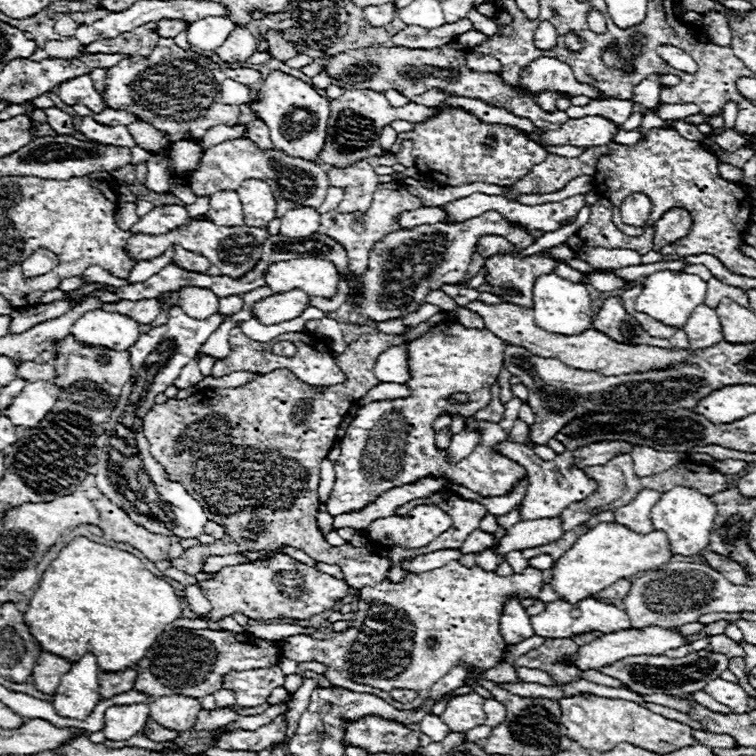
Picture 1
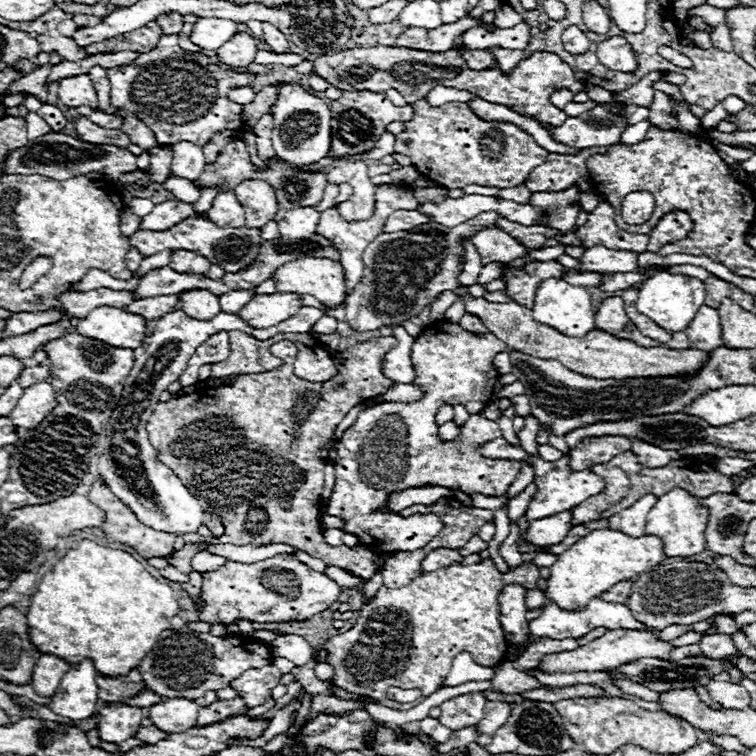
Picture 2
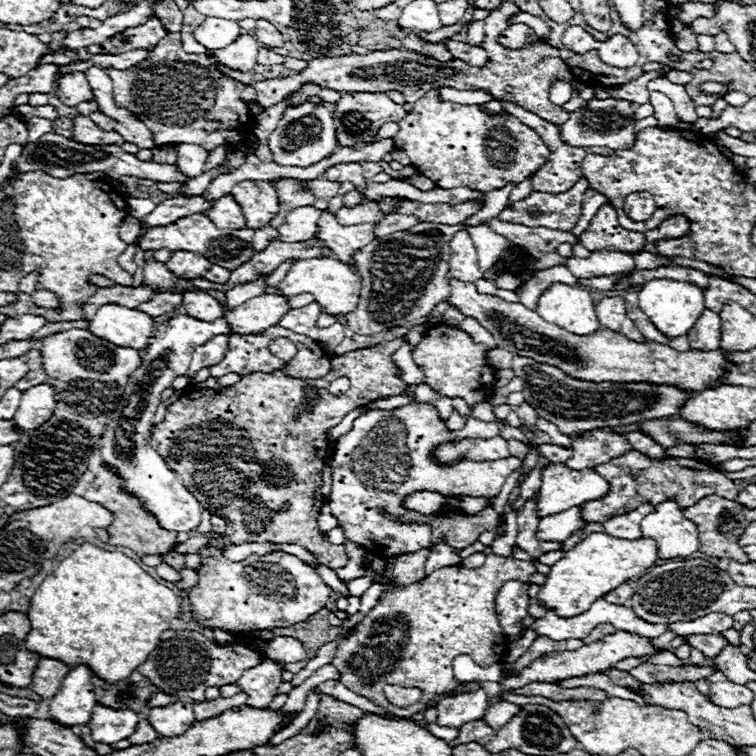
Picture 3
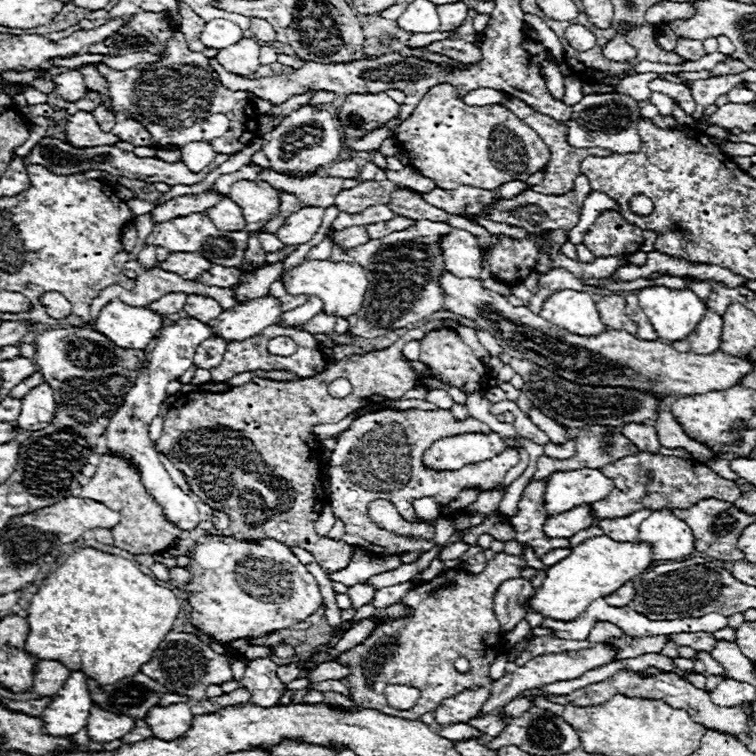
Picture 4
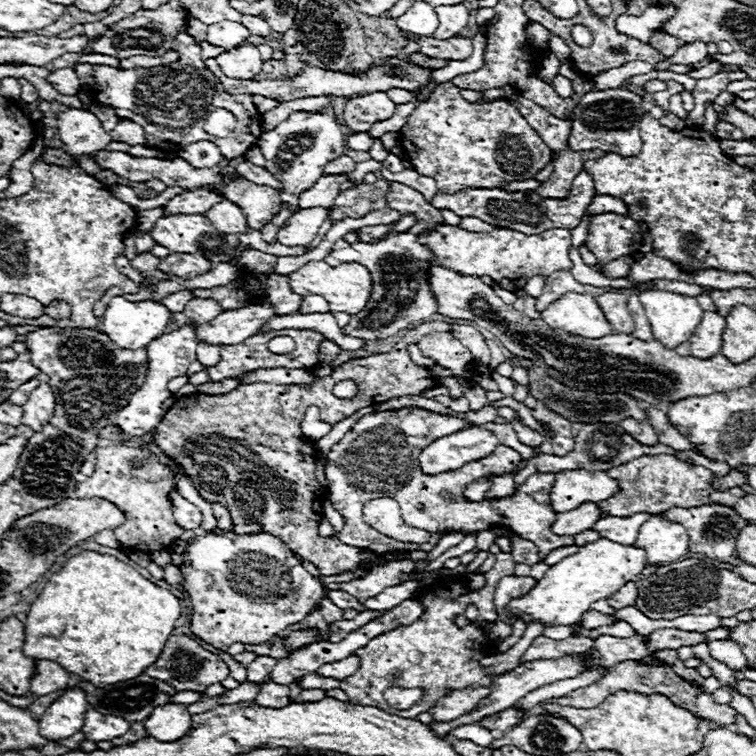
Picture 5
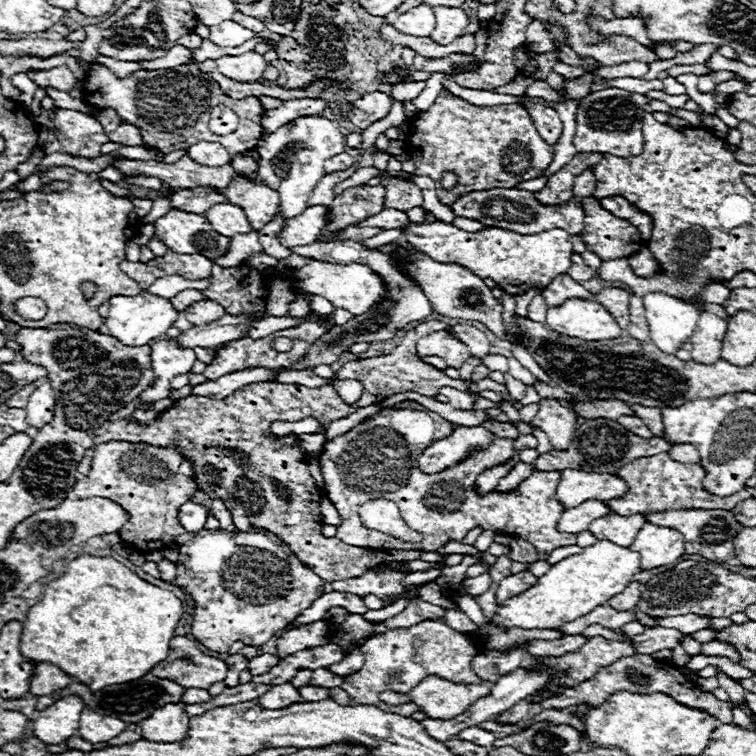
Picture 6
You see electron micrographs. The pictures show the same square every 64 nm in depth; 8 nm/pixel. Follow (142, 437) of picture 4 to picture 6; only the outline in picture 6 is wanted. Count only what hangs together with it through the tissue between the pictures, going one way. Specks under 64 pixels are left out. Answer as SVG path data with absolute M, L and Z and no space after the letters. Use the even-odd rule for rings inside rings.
M174 338L152 342L150 348L152 348L150 352L152 370L156 378L144 392L138 394L142 402L156 402L156 400L168 398L170 380L178 374L188 374L196 360L194 348L182 348ZM136 408L136 410L130 414L130 418L134 418L134 420L136 420L136 422L140 422L140 424L150 424L152 420L156 420L156 418L158 418L158 414L160 414L160 412L156 412L156 410ZM186 502L178 510L178 520L188 532L200 532L206 524L206 508Z

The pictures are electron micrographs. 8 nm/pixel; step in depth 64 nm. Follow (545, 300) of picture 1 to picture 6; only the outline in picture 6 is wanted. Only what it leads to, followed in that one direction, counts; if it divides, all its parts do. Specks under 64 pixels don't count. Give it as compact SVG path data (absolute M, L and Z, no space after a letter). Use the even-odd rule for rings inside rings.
M568 298L564 304L548 308L546 324L560 334L586 340L608 340L622 334L610 312L584 298Z

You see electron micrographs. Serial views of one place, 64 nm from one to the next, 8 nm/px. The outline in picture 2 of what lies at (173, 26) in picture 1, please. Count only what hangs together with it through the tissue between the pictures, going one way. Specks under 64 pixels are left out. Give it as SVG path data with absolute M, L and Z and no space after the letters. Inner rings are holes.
M168 14L168 16L160 16L156 22L160 24L164 34L178 34L182 30L184 18L178 16L178 14Z

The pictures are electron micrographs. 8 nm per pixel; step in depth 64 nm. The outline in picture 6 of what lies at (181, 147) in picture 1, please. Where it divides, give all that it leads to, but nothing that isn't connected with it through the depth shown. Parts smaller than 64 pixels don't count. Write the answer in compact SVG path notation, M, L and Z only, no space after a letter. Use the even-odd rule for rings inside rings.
M198 142L188 148L188 156L194 162L206 164L206 166L222 166L232 162L228 152L218 142Z

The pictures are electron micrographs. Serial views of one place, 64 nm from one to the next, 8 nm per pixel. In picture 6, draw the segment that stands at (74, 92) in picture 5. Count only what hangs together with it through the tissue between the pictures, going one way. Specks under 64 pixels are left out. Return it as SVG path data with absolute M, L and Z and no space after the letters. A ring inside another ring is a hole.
M58 66L58 68L50 68L50 70L42 70L38 74L30 72L28 74L30 80L34 80L38 86L50 86L56 88L60 92L70 92L76 86L76 76L72 74L72 70L68 66Z

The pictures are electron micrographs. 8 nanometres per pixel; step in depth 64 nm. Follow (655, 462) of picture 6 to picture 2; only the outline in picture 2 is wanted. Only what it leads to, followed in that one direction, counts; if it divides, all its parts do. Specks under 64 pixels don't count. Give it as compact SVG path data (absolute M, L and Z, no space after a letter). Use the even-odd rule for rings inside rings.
M624 452L614 456L610 462L606 464L598 464L590 468L594 474L604 478L604 490L598 496L590 496L590 500L584 500L582 504L572 508L572 524L586 524L590 520L598 520L602 516L612 516L614 512L618 512L618 508L628 508L630 504L634 504L634 500L638 500L638 496L644 496L646 492L654 492L656 496L662 496L662 492L670 492L670 488L686 488L688 492L694 492L694 496L710 496L716 492L734 492L732 480L720 472L716 472L710 464L698 462L698 460L690 460L690 458L682 458L682 460L674 460L672 464L664 466L664 468L642 468L636 462L636 456L632 452Z

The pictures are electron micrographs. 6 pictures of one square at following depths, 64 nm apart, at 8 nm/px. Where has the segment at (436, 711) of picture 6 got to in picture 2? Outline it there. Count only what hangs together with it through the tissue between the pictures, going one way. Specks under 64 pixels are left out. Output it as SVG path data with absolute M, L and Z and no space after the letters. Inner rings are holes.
M398 687L388 688L386 694L389 699L400 703L413 702L421 696L421 692L418 689L402 689ZM482 692L462 694L452 700L446 700L440 706L442 708L440 722L450 730L476 726L484 718L484 704L486 704L486 698L482 696Z

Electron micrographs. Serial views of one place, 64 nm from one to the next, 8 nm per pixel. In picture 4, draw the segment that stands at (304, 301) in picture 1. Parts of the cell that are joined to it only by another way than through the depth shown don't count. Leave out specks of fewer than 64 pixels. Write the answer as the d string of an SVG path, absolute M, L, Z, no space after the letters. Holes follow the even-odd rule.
M274 296L254 298L244 304L238 304L234 308L228 308L212 320L216 336L230 340L244 340L250 336L256 336L266 326L272 326L282 316L282 302Z

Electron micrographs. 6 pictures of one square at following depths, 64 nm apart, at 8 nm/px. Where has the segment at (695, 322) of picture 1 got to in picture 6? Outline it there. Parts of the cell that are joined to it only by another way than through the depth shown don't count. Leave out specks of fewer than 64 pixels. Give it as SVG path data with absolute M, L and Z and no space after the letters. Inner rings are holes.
M702 312L698 328L690 338L692 358L702 364L716 362L720 358L724 334L726 334L726 320L722 320L712 312Z

